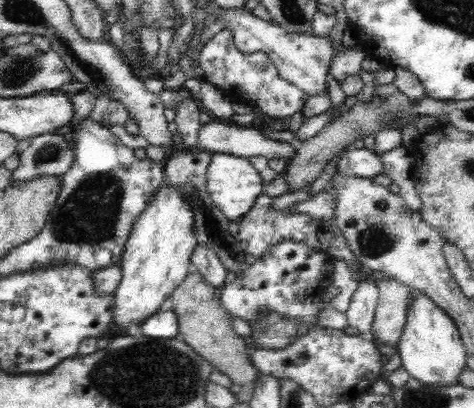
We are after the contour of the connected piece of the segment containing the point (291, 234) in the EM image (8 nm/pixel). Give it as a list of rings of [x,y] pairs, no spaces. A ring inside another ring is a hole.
[[[261,192],[256,197],[255,204],[238,221],[239,232],[237,239],[242,245],[242,250],[246,254],[252,254],[255,258],[262,258],[274,244],[282,242],[284,239],[292,239],[294,242],[304,242],[311,246],[312,250],[321,250],[318,239],[316,219],[308,214],[290,213],[288,207],[280,210],[272,210],[273,198]]]

